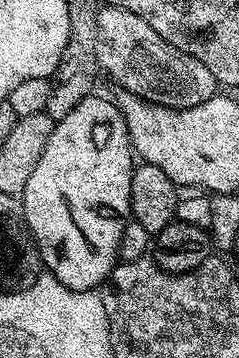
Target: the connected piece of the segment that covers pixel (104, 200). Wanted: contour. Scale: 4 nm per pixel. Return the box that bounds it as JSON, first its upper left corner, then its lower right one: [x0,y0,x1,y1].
[23,93,133,291]

